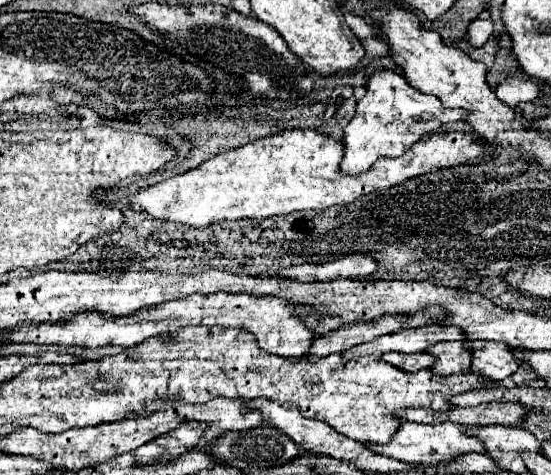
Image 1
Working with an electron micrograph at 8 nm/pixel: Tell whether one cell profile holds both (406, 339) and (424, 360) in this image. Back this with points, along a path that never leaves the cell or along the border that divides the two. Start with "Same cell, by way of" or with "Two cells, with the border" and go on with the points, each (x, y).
Two cells, with the border (382, 358), (382, 355), (385, 355), (389, 352), (414, 354), (423, 353), (424, 351), (427, 351)

